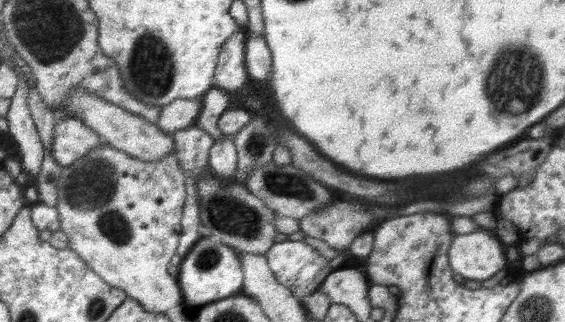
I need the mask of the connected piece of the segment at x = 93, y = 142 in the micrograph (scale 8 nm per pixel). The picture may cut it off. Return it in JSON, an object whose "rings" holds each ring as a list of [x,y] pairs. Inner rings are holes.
{"rings":[[[61,118],[53,129],[51,156],[59,166],[66,167],[103,142],[97,132],[87,128],[79,119]]]}

